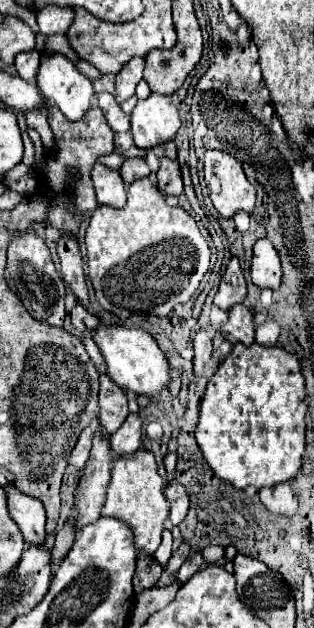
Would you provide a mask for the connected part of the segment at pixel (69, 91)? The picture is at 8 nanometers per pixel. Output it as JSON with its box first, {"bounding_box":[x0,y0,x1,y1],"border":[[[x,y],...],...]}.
{"bounding_box":[36,55,94,121],"border":[[[62,55],[42,57],[36,81],[42,95],[50,103],[56,103],[70,121],[80,121],[92,107],[94,89],[90,79]]]}

